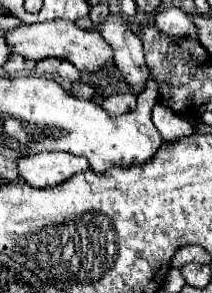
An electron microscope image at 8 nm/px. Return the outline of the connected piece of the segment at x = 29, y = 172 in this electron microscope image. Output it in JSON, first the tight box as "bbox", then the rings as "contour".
{"bbox":[18,151,88,187],"contour":[[[52,151],[52,153],[38,153],[18,159],[18,171],[24,181],[28,181],[32,187],[52,187],[60,185],[72,175],[88,171],[88,159],[76,157],[64,151]]]}

